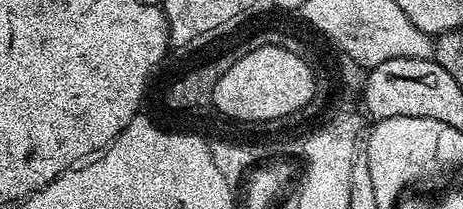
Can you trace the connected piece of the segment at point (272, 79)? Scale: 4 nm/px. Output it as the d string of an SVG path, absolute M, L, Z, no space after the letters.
M265 46L242 57L221 76L219 94L215 94L215 98L219 98L222 110L238 118L272 118L275 114L287 114L287 110L295 110L299 102L307 102L307 94L311 94L311 88L315 85L314 76L315 71L301 56L279 46Z

